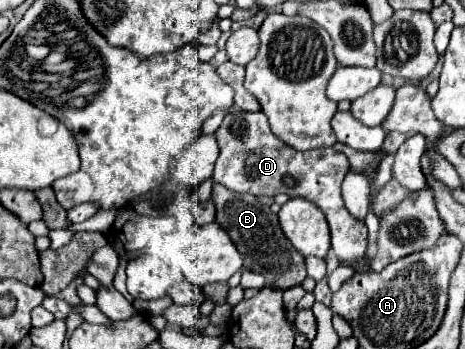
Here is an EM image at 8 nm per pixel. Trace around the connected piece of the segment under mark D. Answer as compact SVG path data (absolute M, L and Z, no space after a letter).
M231 111L223 119L215 135L221 149L213 171L215 183L221 183L235 193L271 197L287 193L289 197L303 197L307 201L313 201L327 217L331 229L331 247L337 259L351 265L363 261L367 249L367 227L347 211L341 199L341 183L351 169L343 153L337 153L331 147L311 151L295 151L287 147L271 133L263 111Z

